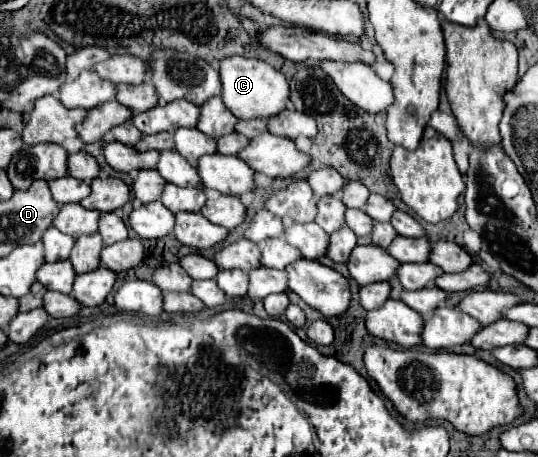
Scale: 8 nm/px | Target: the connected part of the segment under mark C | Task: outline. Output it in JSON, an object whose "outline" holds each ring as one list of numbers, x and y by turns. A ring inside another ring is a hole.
{"outline":[[224,57,220,61,220,79,222,79,222,101,224,105,238,117,238,119,268,119,276,113,280,113,286,107,290,87,286,77,276,71,272,65,260,61,260,59,248,59,248,57]]}

